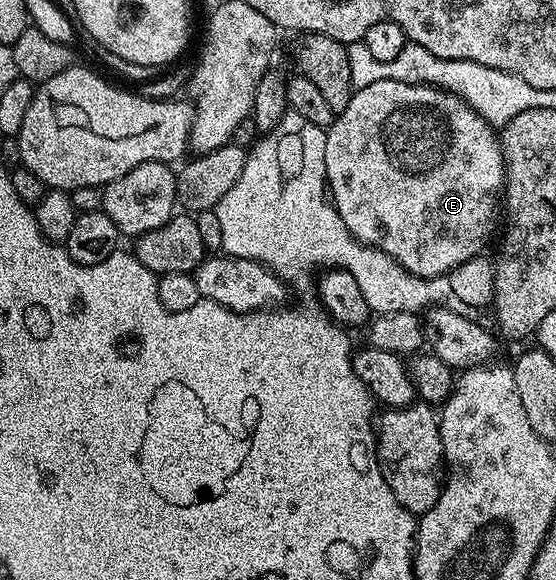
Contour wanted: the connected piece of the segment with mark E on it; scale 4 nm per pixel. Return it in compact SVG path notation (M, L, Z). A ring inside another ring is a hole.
M395 80L372 82L372 86L357 89L354 97L344 106L342 112L334 117L333 124L325 129L324 166L329 195L332 197L334 209L340 214L344 226L361 244L388 254L404 270L417 276L427 278L445 277L454 268L468 262L474 257L481 257L482 247L490 240L494 227L500 224L500 193L506 182L506 160L502 156L502 145L495 129L480 114L476 114L459 96L446 92L443 88L429 88L426 84L409 84Z

